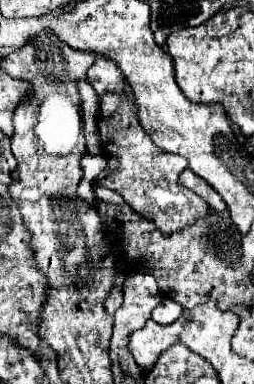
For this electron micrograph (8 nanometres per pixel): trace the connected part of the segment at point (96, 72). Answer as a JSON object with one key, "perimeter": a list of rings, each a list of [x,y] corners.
{"perimeter":[[[96,56],[94,66],[88,70],[88,82],[100,96],[106,92],[126,92],[126,80],[122,72],[112,60],[106,60],[104,56]]]}

